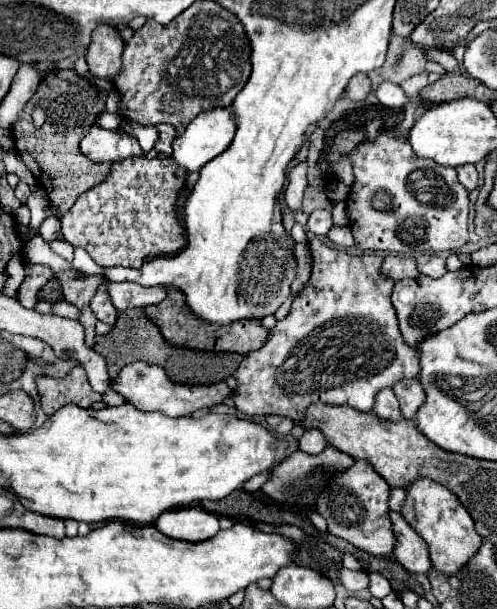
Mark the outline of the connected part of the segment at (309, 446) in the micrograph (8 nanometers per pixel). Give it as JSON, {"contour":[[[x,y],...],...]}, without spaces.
{"contour":[[[314,428],[314,430],[306,430],[302,434],[302,438],[298,440],[298,446],[302,450],[308,450],[310,454],[318,454],[318,452],[322,452],[328,446],[328,440],[322,438],[322,430]]]}

